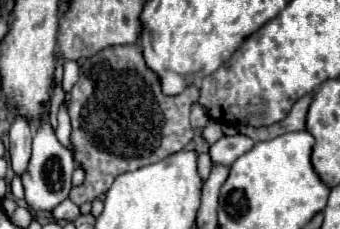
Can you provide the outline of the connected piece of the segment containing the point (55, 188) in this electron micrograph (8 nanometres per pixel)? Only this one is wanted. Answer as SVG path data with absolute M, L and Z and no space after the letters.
M48 112L38 122L34 140L32 140L32 156L28 162L28 170L22 174L24 186L24 200L32 212L40 210L54 210L62 200L68 198L72 188L72 172L74 172L74 158L72 152L62 146L54 134L54 128L48 120Z

